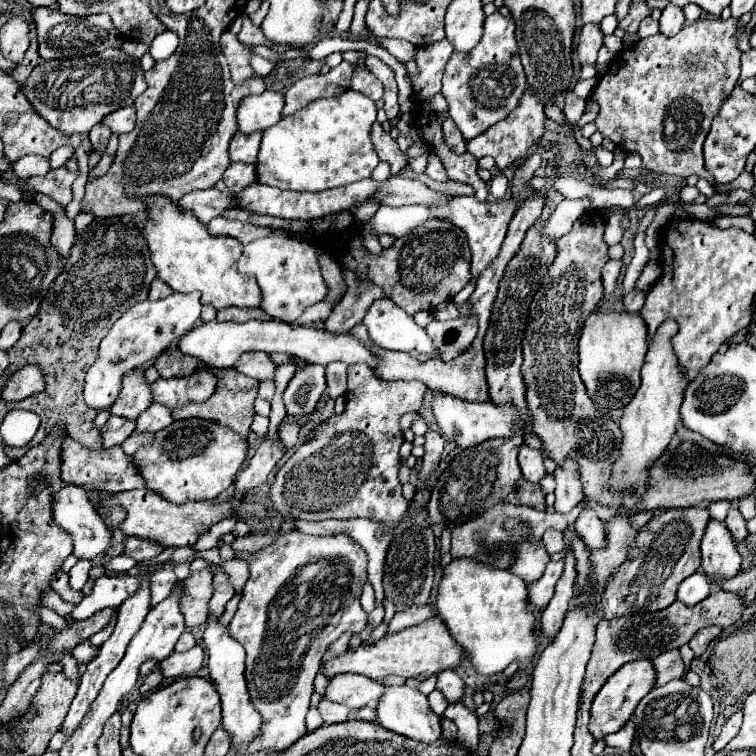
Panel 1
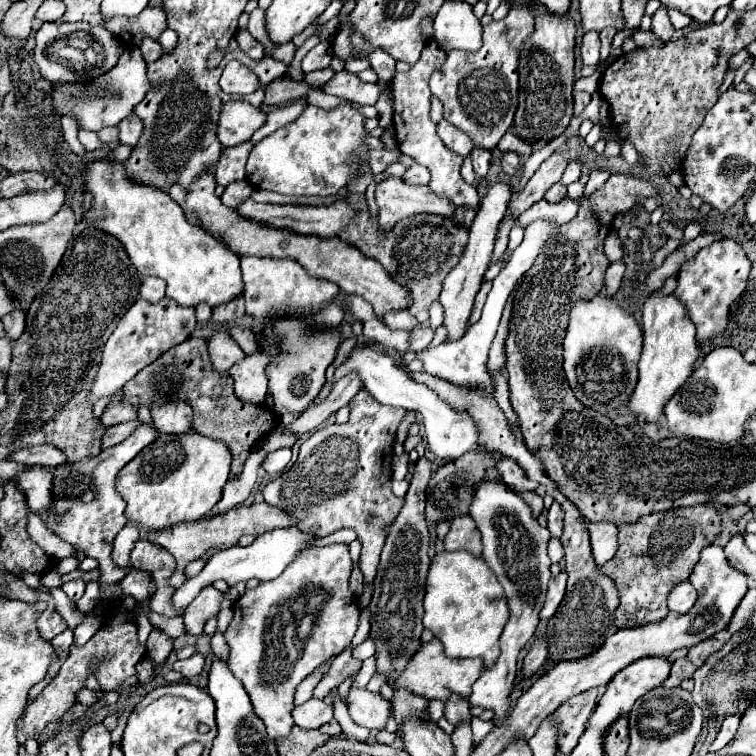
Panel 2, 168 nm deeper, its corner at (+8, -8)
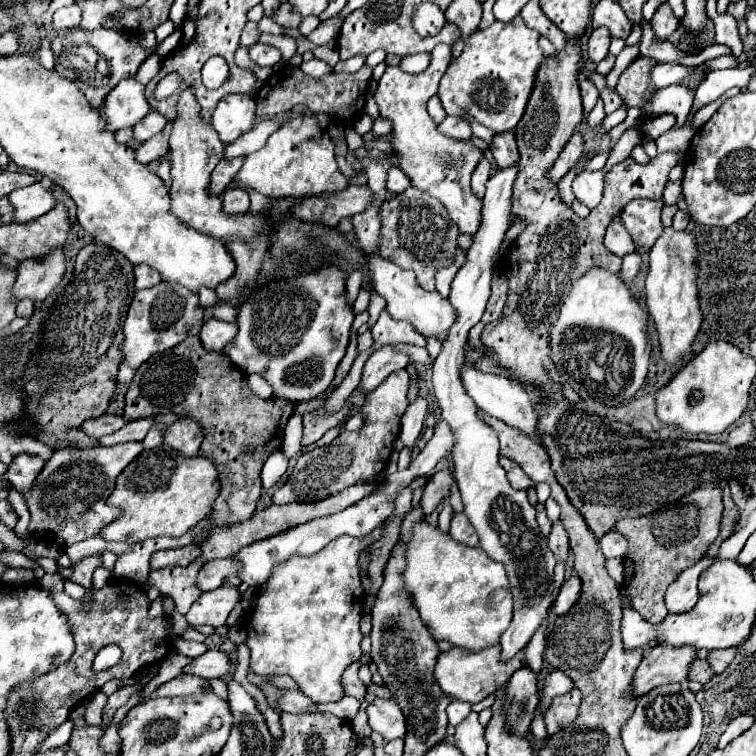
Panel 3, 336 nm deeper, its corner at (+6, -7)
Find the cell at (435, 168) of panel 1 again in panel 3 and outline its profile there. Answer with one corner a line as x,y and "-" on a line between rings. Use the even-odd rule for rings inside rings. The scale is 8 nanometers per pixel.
389,168
387,170
387,182
385,182
385,188
387,188
387,192
393,192
393,194
397,194
397,192
401,192
401,190
405,190
407,186
411,186
411,182
409,182
409,178
405,178
405,174
399,170
399,168

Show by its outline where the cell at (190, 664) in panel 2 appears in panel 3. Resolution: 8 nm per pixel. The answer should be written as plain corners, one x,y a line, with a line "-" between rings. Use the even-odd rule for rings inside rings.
207,650
205,654
201,654
199,658
193,658
191,664
187,664
183,668
185,674
195,674
195,676
203,676
207,680
213,678
223,678
231,672
231,658
221,652
221,650

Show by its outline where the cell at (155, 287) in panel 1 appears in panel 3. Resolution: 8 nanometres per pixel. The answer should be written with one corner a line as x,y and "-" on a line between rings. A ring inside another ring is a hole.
137,264
133,268
135,272
135,288
141,290
141,288
149,288
149,286
155,286
157,282
161,282
161,276
157,270
153,270
151,266
147,264

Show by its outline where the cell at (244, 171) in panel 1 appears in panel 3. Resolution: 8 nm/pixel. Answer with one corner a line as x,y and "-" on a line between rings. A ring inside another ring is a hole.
239,188
225,190
221,196
221,202
223,202
223,212
229,216
245,214
249,210
249,194

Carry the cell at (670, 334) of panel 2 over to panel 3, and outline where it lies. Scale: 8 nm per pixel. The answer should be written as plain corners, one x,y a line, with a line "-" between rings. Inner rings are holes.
663,228
661,236
657,238
655,246
649,252
649,274
647,274
647,308
649,314
655,320
655,328
659,334
659,344
661,344
661,356
667,364
675,364
677,360
683,358
683,354
691,352
691,344
699,332
701,326
701,308
699,308
699,288
697,288
697,278
699,278
699,256
697,256
697,240
693,234
687,230
673,230
673,228

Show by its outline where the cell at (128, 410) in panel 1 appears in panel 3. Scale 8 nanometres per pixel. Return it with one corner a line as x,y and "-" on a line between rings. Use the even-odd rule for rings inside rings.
105,414
105,416
99,416
99,418
93,418
93,420
85,420
81,430
87,434
87,436
93,436
93,438
101,438
105,434
111,434
113,430
119,430
121,426
127,424
127,418
123,416
113,416
113,414

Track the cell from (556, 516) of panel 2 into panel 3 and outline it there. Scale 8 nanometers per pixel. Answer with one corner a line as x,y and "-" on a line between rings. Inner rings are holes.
561,520
557,524
553,524
553,530
549,534
549,550
553,552
555,560
557,562
565,562
567,558
567,552
569,552
569,540
567,540
567,534
565,534
565,528
561,526

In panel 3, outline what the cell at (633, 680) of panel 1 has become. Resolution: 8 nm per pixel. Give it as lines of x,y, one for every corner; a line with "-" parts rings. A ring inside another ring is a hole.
669,644
655,646
645,654
645,658
641,660
635,672
633,694
637,696
647,694
659,684
685,682
689,678
689,670
693,662
695,662
693,646
681,646
681,648

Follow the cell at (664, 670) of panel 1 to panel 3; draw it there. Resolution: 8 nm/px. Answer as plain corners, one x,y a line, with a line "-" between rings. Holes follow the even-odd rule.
697,660
697,666
693,666
691,680
697,680
697,682
705,684
705,682
709,682
713,676
715,676
715,672
711,670
709,662
707,662
707,660

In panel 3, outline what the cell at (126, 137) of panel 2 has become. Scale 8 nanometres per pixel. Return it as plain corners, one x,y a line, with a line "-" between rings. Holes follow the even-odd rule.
151,110
151,114
147,114
147,116
137,124
137,126
133,126
135,140
137,140
137,142
147,142
151,136
163,132
165,124
167,124
167,118
161,116
159,112

